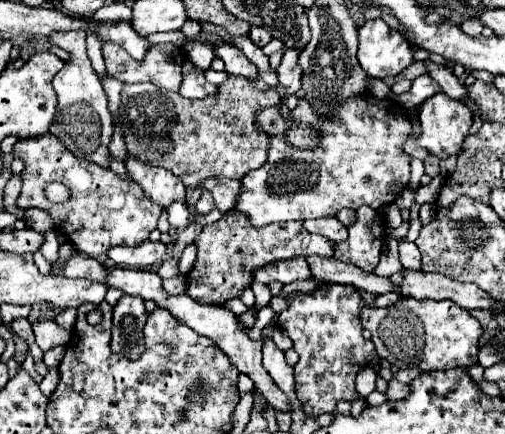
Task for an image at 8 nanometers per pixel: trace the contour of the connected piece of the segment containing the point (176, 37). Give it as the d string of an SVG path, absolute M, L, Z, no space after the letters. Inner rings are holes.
M182 31L155 33L146 36L145 39L152 41L152 43L176 43L178 47L184 47L186 43L190 43L190 41L192 41L192 39L188 39Z

